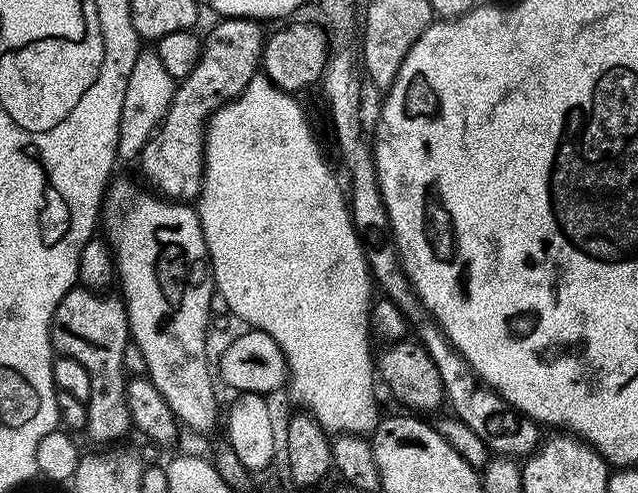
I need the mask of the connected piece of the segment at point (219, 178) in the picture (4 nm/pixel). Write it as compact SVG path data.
M256 74L240 96L224 104L211 114L207 121L207 142L205 145L205 163L203 166L203 188L197 197L199 221L203 227L203 237L207 243L207 256L211 259L213 288L227 308L235 316L244 320L244 325L260 328L268 332L281 346L287 356L289 369L289 389L304 404L302 406L311 416L319 421L320 426L339 434L367 434L376 427L375 416L375 380L377 382L377 364L371 360L372 337L369 335L369 317L373 305L369 279L368 253L365 244L355 230L355 221L351 218L348 197L339 189L339 180L331 173L311 128L307 125L307 116L290 92L277 87L265 74Z

